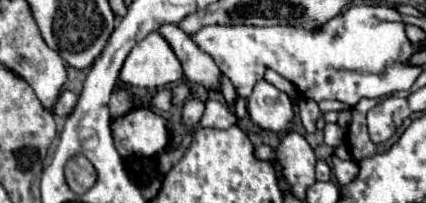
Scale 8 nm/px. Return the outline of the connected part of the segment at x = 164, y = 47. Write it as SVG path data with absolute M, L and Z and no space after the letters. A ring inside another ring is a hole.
M154 31L132 47L120 71L122 83L144 89L170 85L182 77L182 67L174 51L166 39Z

